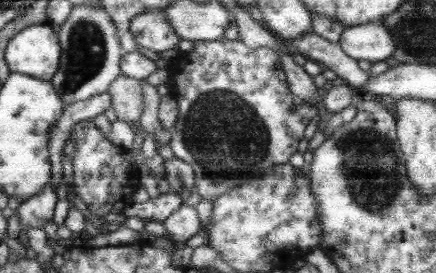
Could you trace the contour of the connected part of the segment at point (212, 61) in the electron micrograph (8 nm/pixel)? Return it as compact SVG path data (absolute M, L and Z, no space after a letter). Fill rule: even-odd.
M240 38L195 41L192 51L182 51L172 58L168 73L172 73L169 88L172 88L172 96L179 108L168 144L174 157L192 166L195 173L193 192L200 199L216 201L240 182L262 178L275 165L289 163L300 149L306 126L317 115L313 109L293 105L294 95L288 88L277 51L269 47L251 49Z

